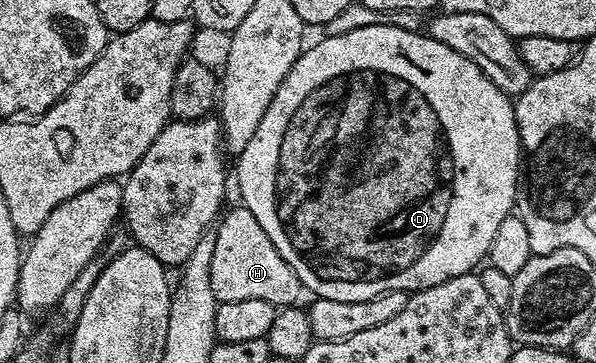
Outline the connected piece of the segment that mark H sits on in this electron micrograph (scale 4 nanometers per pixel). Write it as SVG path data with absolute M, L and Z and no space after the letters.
M235 205L228 211L221 216L216 249L212 252L211 285L217 302L255 299L268 301L276 309L297 304L298 294L304 291L302 283L288 261L280 257L276 245L268 241L268 233L260 229L260 221L256 221L248 208L241 205Z

